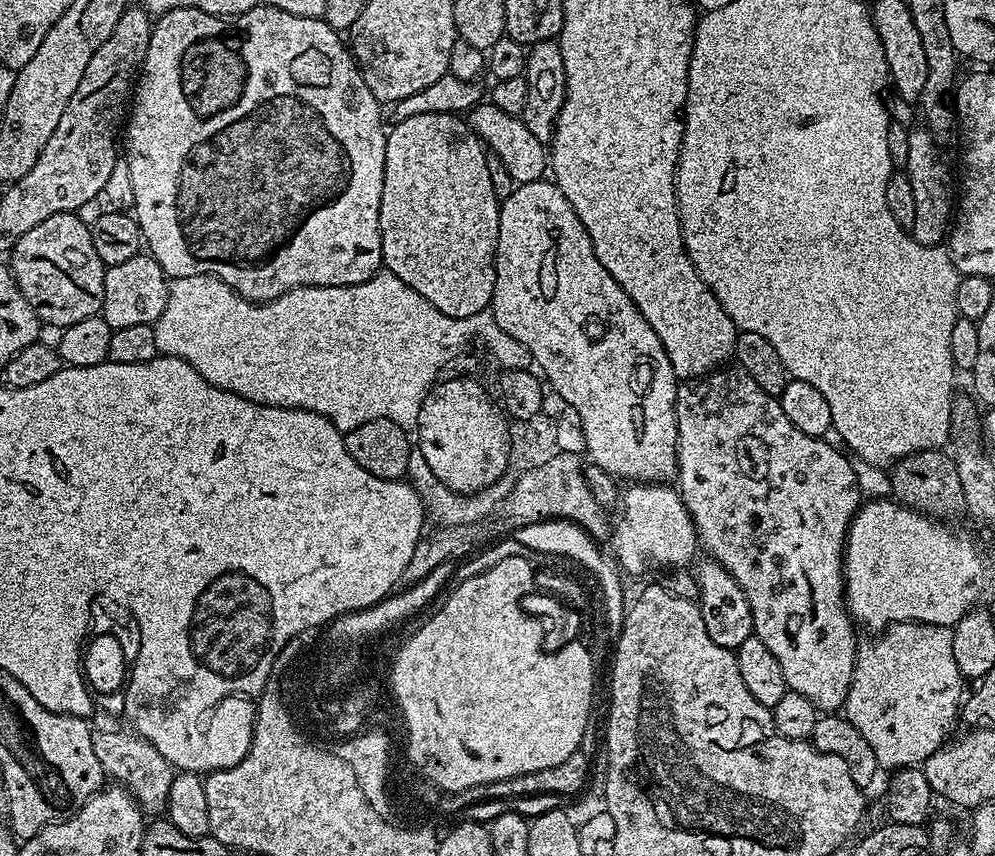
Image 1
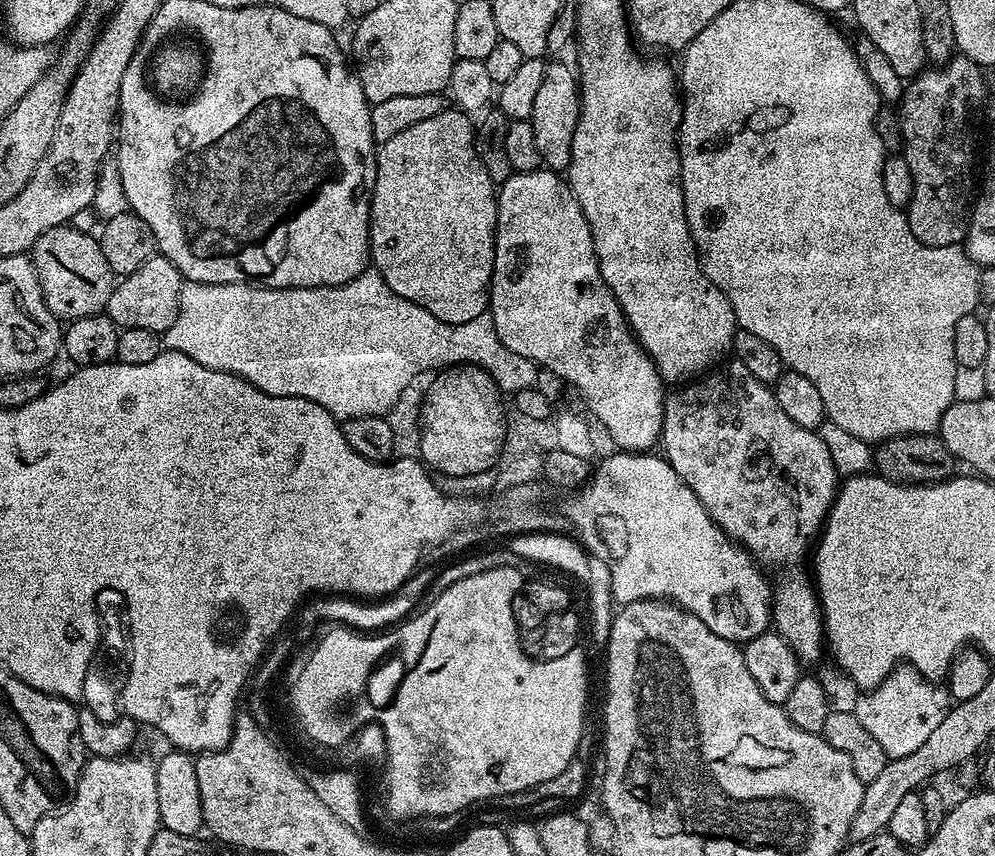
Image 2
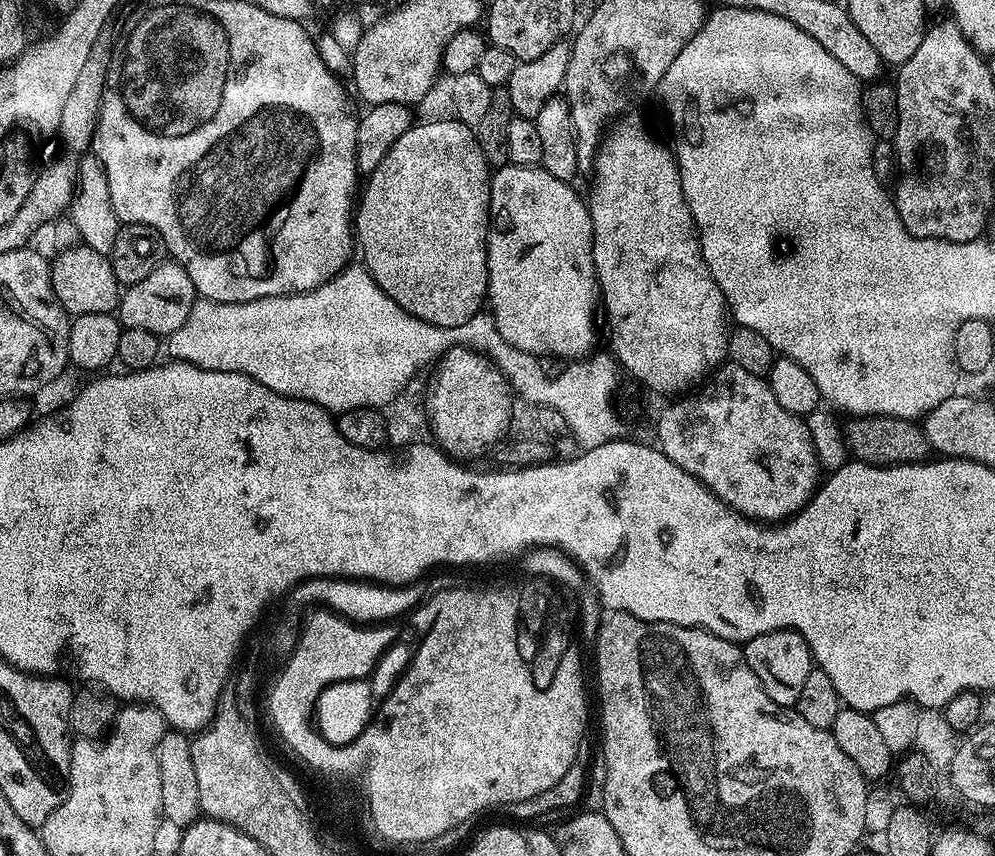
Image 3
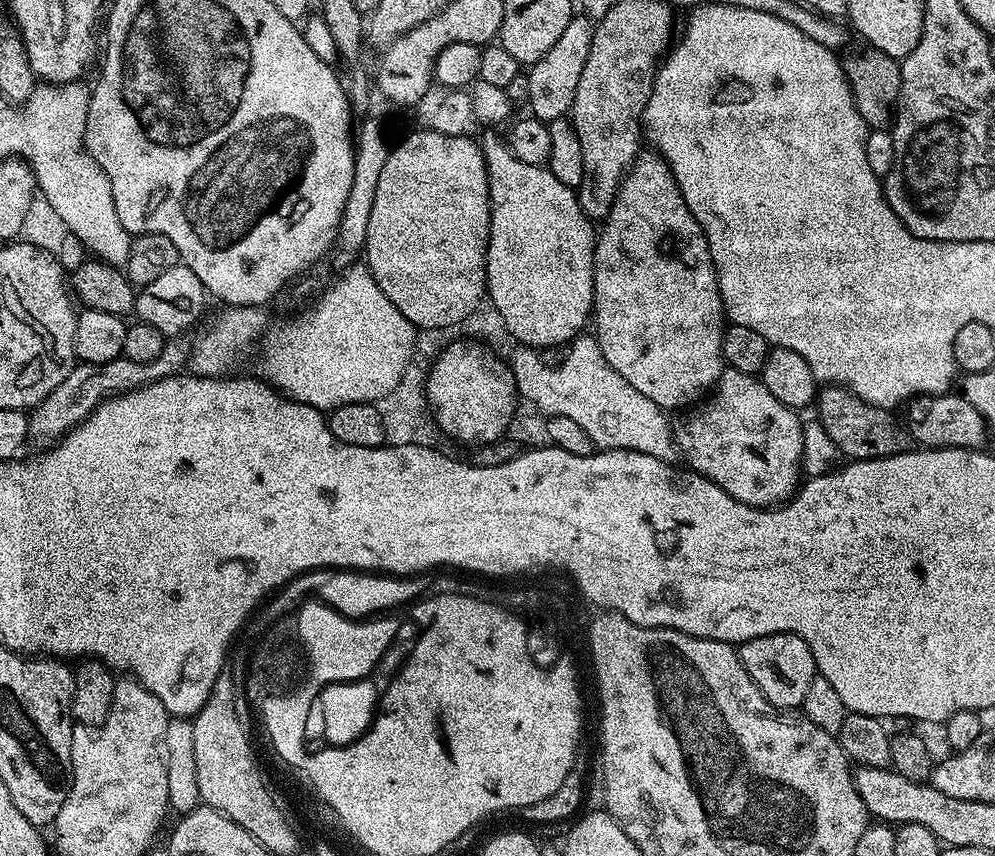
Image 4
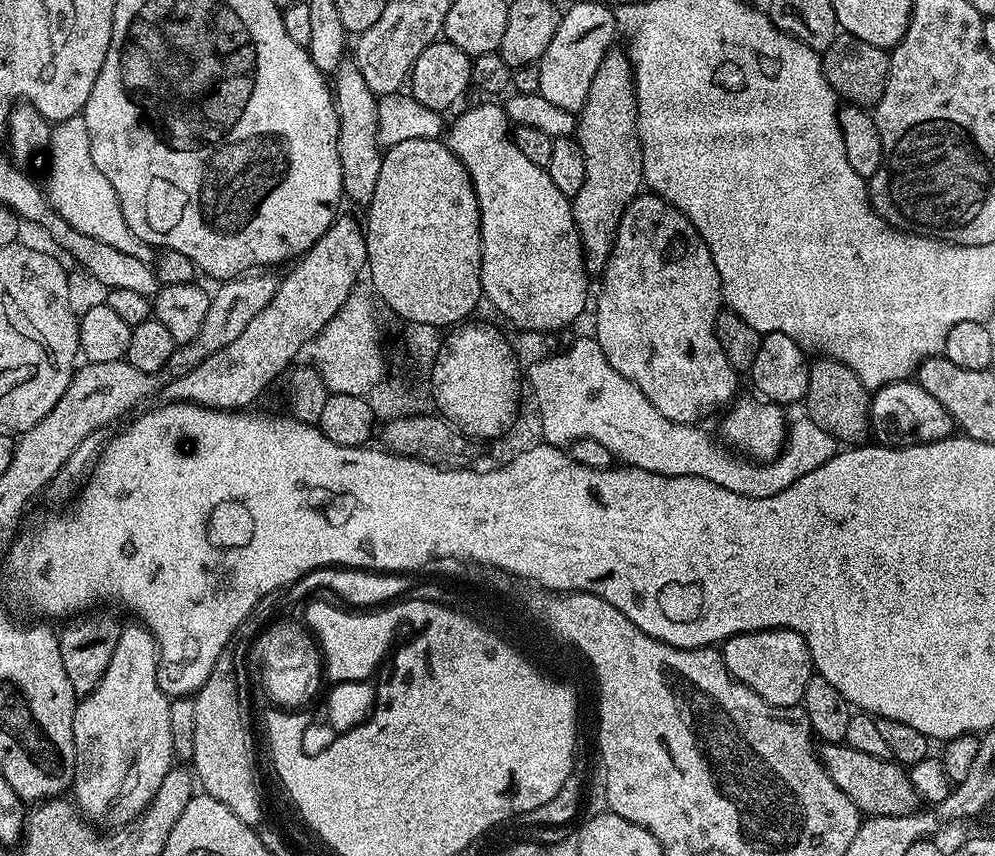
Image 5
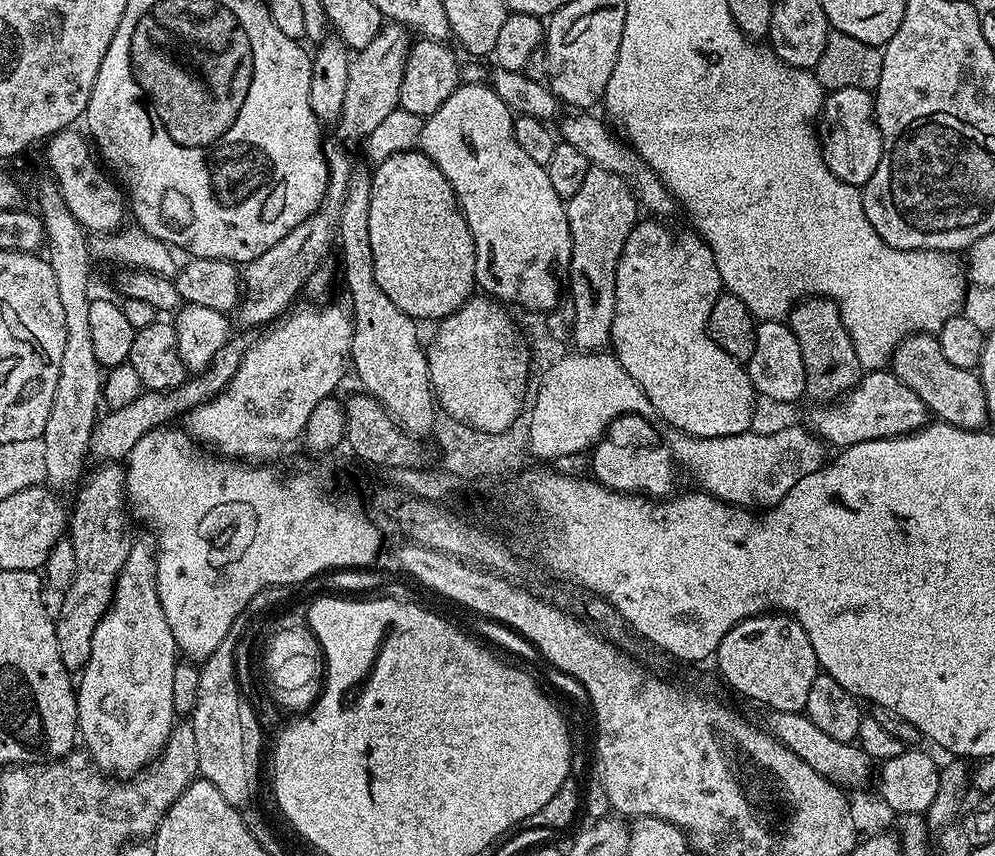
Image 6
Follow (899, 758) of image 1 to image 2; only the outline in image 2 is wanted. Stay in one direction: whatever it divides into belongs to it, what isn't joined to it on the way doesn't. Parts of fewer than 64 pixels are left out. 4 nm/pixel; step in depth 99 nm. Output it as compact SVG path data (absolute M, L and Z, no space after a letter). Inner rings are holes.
M911 666L897 667L879 687L861 696L863 697L853 705L852 711L862 726L881 743L889 759L906 757L918 750L919 746L930 738L935 727L942 722L952 706L951 697L945 687L925 679Z

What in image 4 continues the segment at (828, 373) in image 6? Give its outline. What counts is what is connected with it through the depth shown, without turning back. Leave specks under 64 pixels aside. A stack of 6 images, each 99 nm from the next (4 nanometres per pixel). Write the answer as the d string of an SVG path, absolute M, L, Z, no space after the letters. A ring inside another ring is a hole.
M829 384L819 389L814 401L815 415L821 426L834 438L834 446L841 457L853 460L873 460L879 456L893 456L909 451L910 437L901 421L892 417L886 408L879 408L855 396L849 388Z

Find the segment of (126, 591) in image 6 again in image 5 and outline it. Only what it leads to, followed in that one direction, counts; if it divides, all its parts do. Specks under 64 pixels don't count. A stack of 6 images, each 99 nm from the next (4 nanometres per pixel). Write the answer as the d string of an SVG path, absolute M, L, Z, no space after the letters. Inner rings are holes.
M132 622L132 625L121 627L120 637L114 646L114 654L110 654L109 665L106 666L106 672L102 674L102 680L98 682L89 696L83 697L77 703L74 710L74 746L76 747L76 778L72 781L71 791L76 792L74 795L74 803L81 813L93 825L96 826L127 826L135 816L144 813L144 807L152 801L158 794L158 790L162 786L162 778L166 778L166 774L174 767L174 738L170 738L170 697L160 688L158 682L158 666L160 658L156 651L156 639L152 637L151 632L139 623Z

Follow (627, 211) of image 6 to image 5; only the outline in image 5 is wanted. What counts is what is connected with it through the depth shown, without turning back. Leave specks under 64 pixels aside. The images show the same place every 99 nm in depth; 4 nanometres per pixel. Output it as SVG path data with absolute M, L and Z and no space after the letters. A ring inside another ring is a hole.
M613 50L606 54L606 58L602 58L602 66L598 66L598 74L594 74L594 82L590 82L590 94L586 94L586 102L578 114L578 127L574 136L580 141L580 149L586 158L586 178L582 182L582 190L571 197L572 213L584 247L585 267L598 268L610 258L622 214L630 206L630 202L641 195L644 184L642 146L636 125L636 78L634 65L627 51Z

